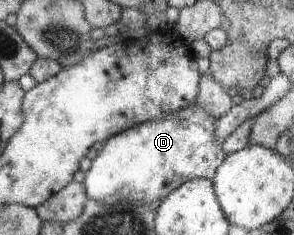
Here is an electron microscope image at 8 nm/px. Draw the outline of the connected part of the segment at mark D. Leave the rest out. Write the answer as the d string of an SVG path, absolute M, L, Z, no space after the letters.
M190 104L174 114L164 114L162 120L138 124L114 136L86 172L84 183L90 199L112 206L120 202L155 205L190 179L212 180L226 156L214 136L216 122L203 108Z

